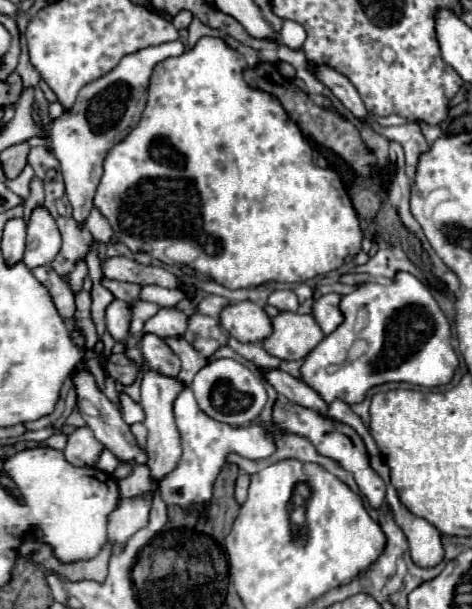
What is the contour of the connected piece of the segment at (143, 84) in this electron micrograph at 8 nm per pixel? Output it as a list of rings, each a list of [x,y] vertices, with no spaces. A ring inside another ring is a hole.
[[[171,41],[125,55],[109,73],[87,83],[79,91],[75,105],[67,109],[61,117],[51,121],[49,137],[53,155],[59,159],[61,173],[65,177],[67,197],[73,205],[73,215],[77,221],[85,221],[85,217],[93,209],[93,197],[103,173],[103,159],[107,151],[113,145],[121,143],[141,119],[141,113],[147,103],[147,89],[153,67],[169,55],[175,57],[183,51],[185,45],[181,41]]]

